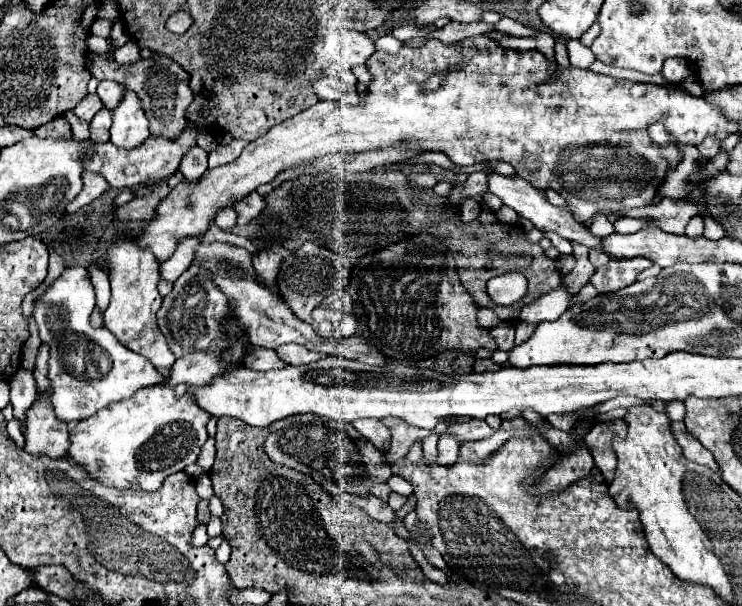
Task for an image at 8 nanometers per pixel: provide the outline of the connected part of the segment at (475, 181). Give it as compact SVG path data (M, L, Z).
M483 170L469 174L465 184L455 186L455 188L451 190L451 194L449 194L449 196L451 196L453 204L457 204L457 206L459 206L459 200L461 200L461 198L465 198L465 196L471 196L471 198L475 198L475 200L479 202L479 200L481 200L481 196L487 192L487 182L485 182L485 178L487 178L487 174L485 174Z

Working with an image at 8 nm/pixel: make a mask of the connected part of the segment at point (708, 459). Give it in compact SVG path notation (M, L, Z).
M673 422L673 434L675 434L679 446L683 448L683 454L685 454L687 460L691 460L695 464L701 464L701 466L709 466L711 470L715 470L719 474L719 466L717 466L713 454L697 438L693 438L687 432L685 422Z

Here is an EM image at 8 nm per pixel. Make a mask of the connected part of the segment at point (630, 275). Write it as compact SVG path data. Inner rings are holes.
M631 258L631 260L609 260L609 264L595 270L591 276L591 284L597 292L615 292L635 282L637 274L649 268L651 262L645 258Z

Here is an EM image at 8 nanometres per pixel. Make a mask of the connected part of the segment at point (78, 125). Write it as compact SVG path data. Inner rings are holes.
M71 110L63 118L67 118L71 122L71 130L73 130L73 136L77 140L87 140L89 138L89 124L87 122L81 122L79 118L75 118L75 114Z

